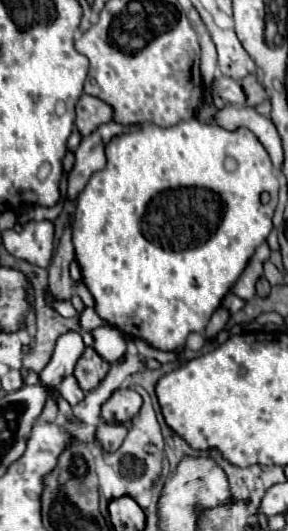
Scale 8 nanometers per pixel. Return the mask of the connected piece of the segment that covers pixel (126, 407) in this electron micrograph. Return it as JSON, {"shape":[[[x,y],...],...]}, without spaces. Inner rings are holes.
{"shape":[[[118,389],[102,405],[102,419],[106,423],[130,425],[130,421],[138,415],[140,407],[142,407],[142,397],[134,389]]]}

